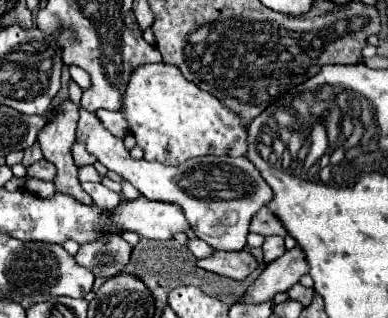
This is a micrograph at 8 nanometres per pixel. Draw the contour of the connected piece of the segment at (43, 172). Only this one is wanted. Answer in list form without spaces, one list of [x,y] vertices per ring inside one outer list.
[[[39,160],[39,162],[35,162],[33,166],[29,166],[27,168],[27,174],[31,176],[31,178],[41,178],[41,180],[55,180],[55,166],[53,164],[47,164],[47,160]]]

